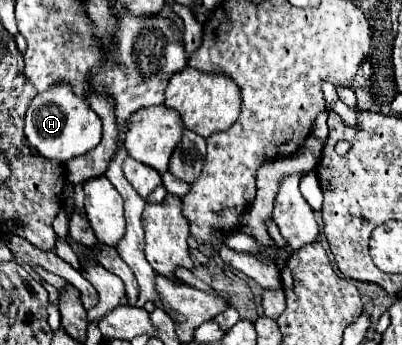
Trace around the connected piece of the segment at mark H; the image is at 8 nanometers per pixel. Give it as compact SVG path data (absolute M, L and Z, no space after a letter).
M57 82L31 100L25 114L25 136L41 156L65 164L67 160L93 150L101 142L101 124L85 98L77 96L69 84Z

